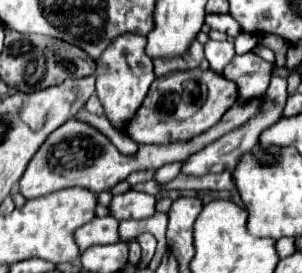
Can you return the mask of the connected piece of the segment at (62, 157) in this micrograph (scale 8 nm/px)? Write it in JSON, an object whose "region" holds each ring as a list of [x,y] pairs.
{"region":[[[261,99],[249,101],[245,105],[233,105],[215,127],[211,127],[207,133],[201,133],[199,137],[195,137],[195,141],[187,141],[183,145],[139,145],[139,153],[135,157],[121,155],[117,151],[117,147],[103,133],[99,133],[95,127],[81,123],[77,119],[69,119],[67,123],[63,123],[59,129],[55,129],[47,137],[47,141],[39,147],[35,157],[29,161],[25,173],[19,181],[19,193],[25,199],[43,197],[43,195],[49,195],[53,191],[67,189],[67,187],[85,187],[85,189],[91,189],[95,193],[101,193],[103,189],[111,189],[119,181],[125,181],[127,175],[133,171],[159,169],[165,163],[187,159],[191,153],[203,149],[205,145],[213,143],[221,135],[243,125],[249,117],[253,117],[259,111],[259,105],[261,105]]]}

